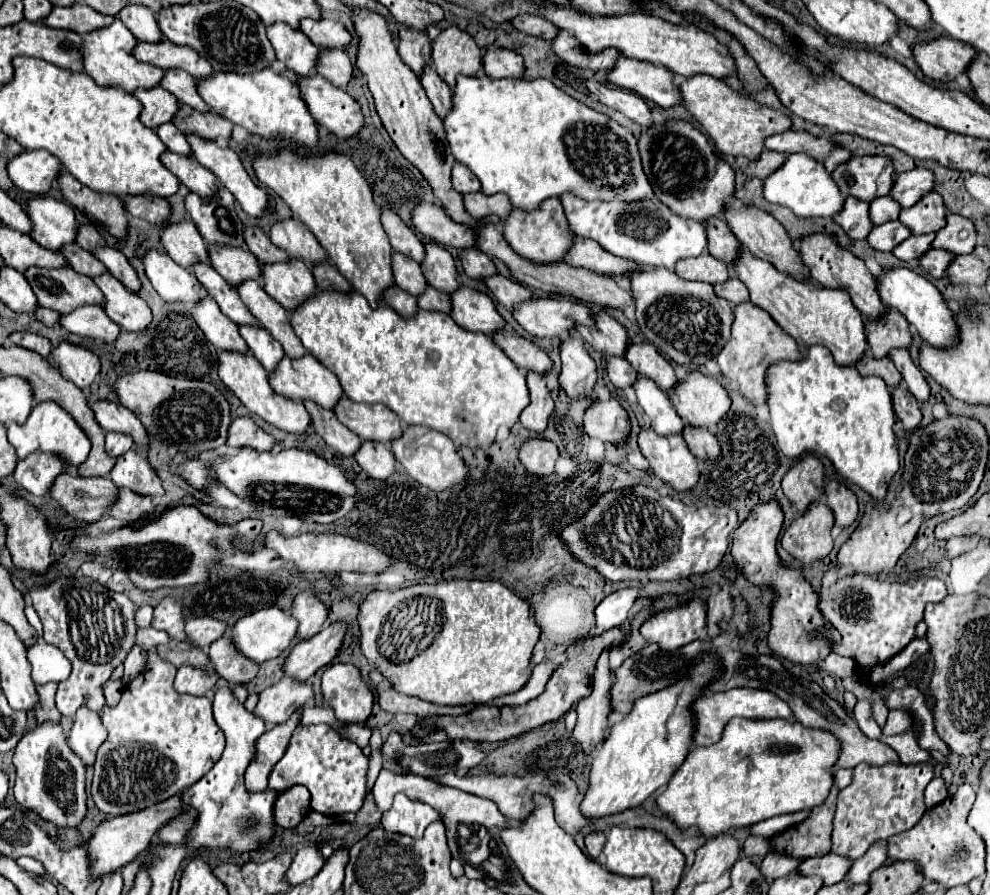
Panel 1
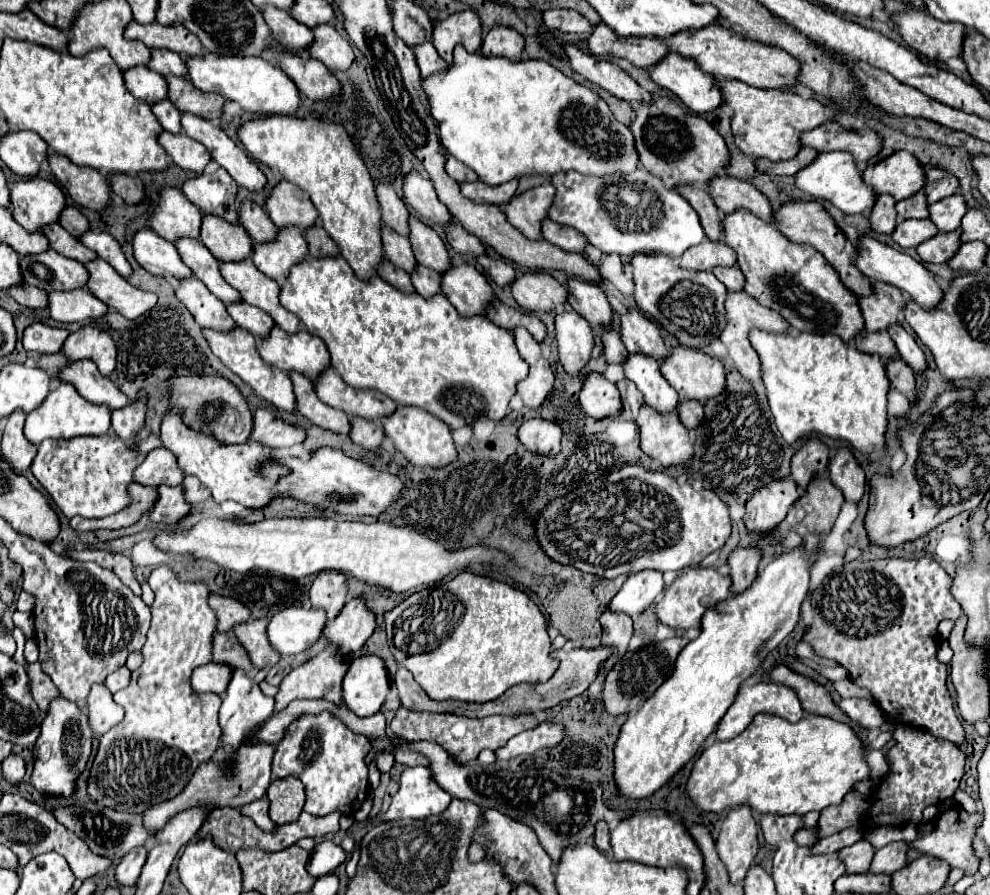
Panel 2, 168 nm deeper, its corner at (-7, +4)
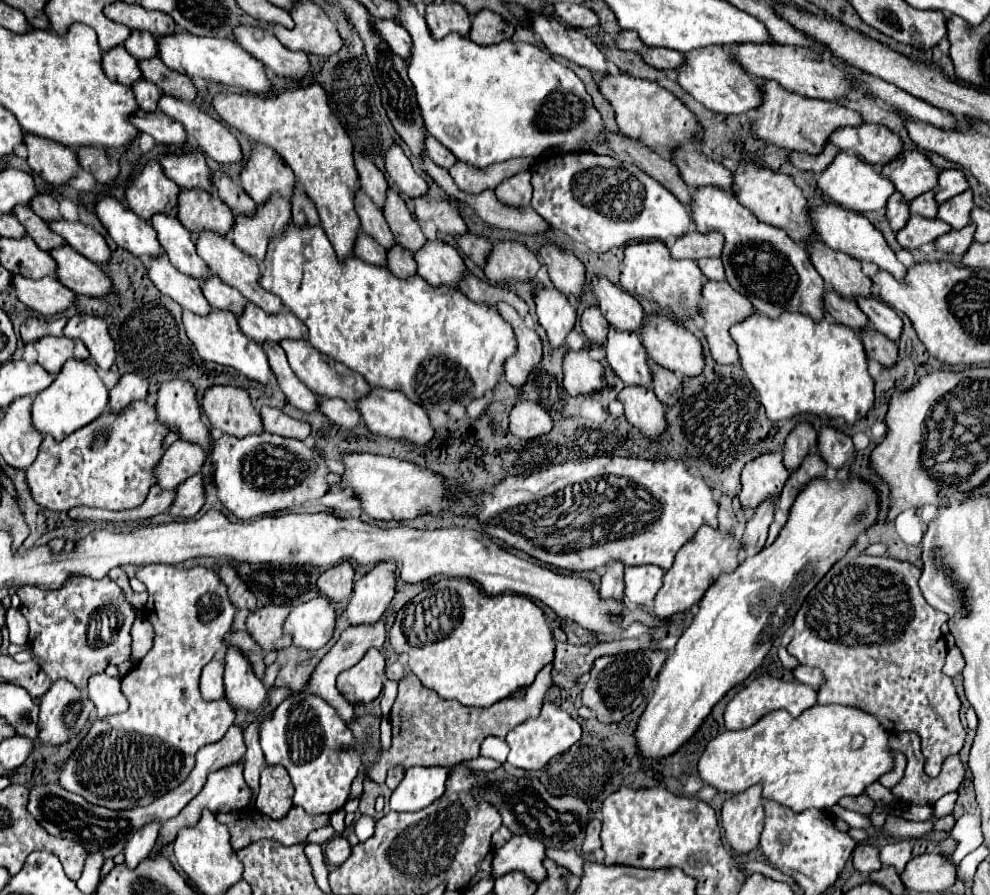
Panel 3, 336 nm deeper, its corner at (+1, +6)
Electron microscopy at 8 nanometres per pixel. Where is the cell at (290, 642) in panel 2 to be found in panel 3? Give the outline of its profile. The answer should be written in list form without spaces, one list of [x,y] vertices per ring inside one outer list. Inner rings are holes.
[[[319,596],[291,610],[285,622],[285,632],[293,636],[295,646],[317,650],[331,640],[335,632],[335,622],[337,622],[335,606],[327,598]]]

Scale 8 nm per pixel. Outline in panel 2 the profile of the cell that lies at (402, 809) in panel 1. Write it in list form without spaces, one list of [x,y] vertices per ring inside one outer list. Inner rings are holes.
[[[415,766],[415,768],[405,768],[405,772],[401,774],[401,788],[399,792],[393,796],[393,802],[389,806],[389,810],[385,813],[376,815],[373,818],[368,818],[369,822],[397,821],[405,820],[405,818],[427,818],[433,814],[441,814],[451,802],[451,796],[441,790],[433,780],[427,768]]]

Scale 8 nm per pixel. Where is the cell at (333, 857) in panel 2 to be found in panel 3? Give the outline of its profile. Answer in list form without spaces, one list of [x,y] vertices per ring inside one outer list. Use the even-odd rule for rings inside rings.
[[[335,836],[325,844],[325,856],[331,866],[343,864],[349,858],[349,854],[351,854],[351,844],[347,842],[345,836]]]

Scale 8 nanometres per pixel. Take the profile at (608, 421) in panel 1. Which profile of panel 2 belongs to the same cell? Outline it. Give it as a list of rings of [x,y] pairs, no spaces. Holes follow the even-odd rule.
[[[589,374],[585,378],[585,384],[579,394],[579,402],[583,410],[595,420],[615,418],[623,410],[621,394],[617,386],[601,374]]]

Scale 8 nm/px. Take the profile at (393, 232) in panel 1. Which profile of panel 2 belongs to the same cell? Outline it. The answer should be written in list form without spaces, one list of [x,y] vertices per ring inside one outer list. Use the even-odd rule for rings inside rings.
[[[375,184],[377,200],[381,204],[383,222],[401,236],[409,236],[409,210],[405,202],[395,194],[395,190],[387,184]]]

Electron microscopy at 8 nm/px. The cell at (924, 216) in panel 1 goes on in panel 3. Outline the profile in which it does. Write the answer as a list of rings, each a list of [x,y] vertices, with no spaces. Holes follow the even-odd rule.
[[[967,190],[963,194],[957,194],[949,202],[941,204],[939,218],[943,222],[951,224],[953,230],[959,230],[959,228],[965,228],[967,224],[971,224],[971,216],[969,216],[971,210],[973,210],[973,192]]]

